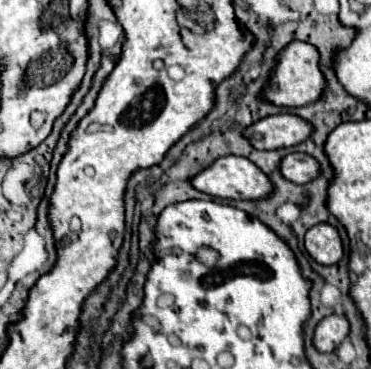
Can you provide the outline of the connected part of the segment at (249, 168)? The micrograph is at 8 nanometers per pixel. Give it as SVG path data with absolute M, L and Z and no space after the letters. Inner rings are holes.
M238 155L218 157L210 167L194 175L190 183L194 189L208 193L212 197L220 197L220 199L262 199L272 191L270 179L252 161L248 161L246 157L238 157Z

